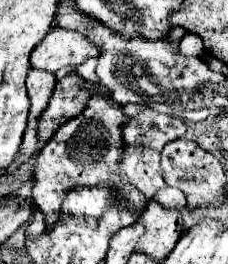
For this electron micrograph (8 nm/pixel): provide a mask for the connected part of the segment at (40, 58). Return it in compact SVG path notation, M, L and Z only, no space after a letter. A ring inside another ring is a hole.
M54 29L50 31L40 45L30 55L30 63L36 69L56 73L68 65L80 65L90 57L98 57L100 47L92 39L72 29Z

